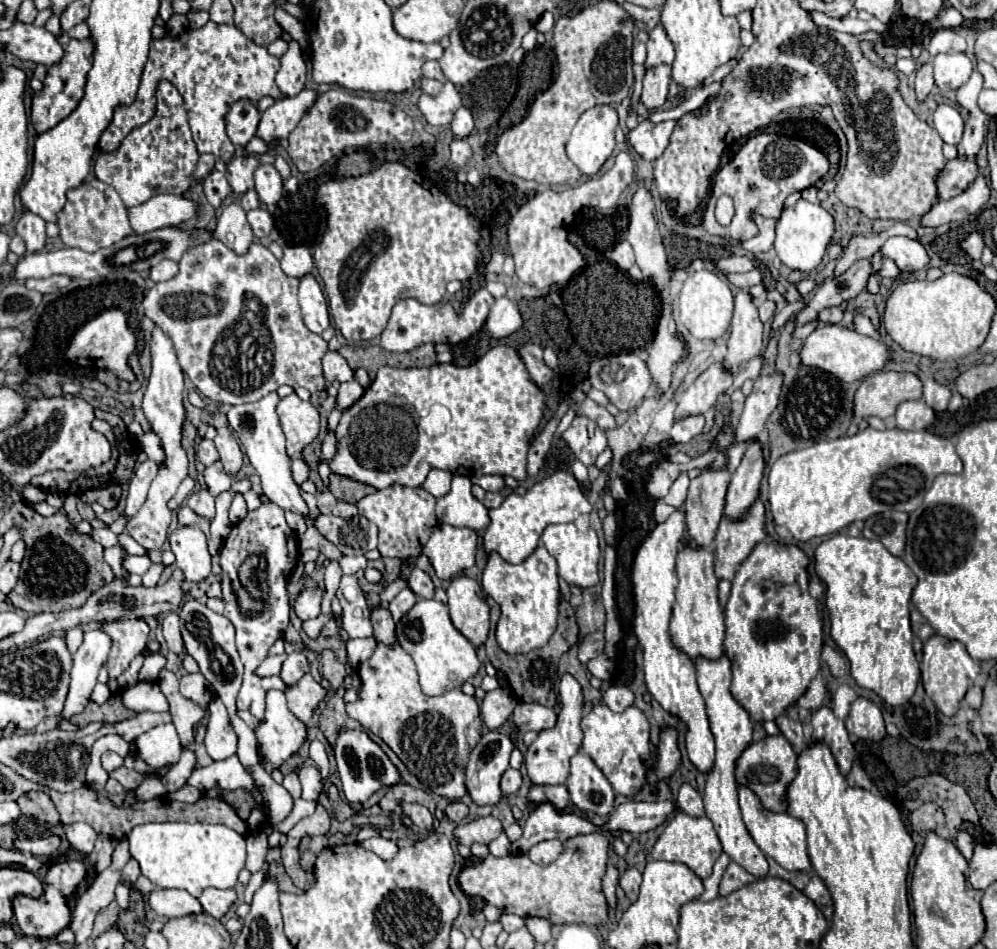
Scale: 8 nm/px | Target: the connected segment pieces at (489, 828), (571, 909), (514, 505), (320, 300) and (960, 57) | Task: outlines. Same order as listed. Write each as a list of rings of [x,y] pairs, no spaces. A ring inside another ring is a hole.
[[[478,817],[466,825],[456,827],[454,837],[458,839],[458,843],[462,845],[472,845],[472,843],[492,843],[498,835],[502,833],[502,823],[494,817]]]
[[[590,833],[590,835],[576,835],[572,839],[566,839],[564,851],[550,865],[536,865],[526,855],[506,855],[500,859],[488,855],[476,865],[464,867],[458,877],[458,883],[468,897],[482,897],[486,903],[494,905],[500,913],[514,913],[520,917],[544,917],[552,925],[584,923],[584,925],[600,927],[608,921],[608,911],[610,911],[608,901],[602,893],[602,877],[606,873],[608,847],[610,841],[604,833]]]
[[[558,471],[552,477],[534,483],[526,495],[510,493],[500,507],[488,511],[490,525],[486,527],[482,537],[484,553],[486,557],[490,557],[492,553],[498,553],[508,563],[522,563],[538,547],[544,527],[552,523],[570,523],[578,515],[590,513],[592,509],[594,507],[588,503],[588,499],[580,491],[574,475],[566,471]]]
[[[308,273],[300,279],[298,301],[302,307],[302,317],[304,317],[306,327],[320,335],[330,325],[330,315],[328,315],[328,305],[326,305],[326,297],[322,293],[322,287],[318,285],[318,281],[312,273]]]
[[[964,53],[936,55],[934,57],[934,81],[942,91],[962,87],[974,69],[974,63]]]

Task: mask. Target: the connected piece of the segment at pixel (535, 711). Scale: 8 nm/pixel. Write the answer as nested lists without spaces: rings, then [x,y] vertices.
[[[518,703],[512,713],[512,721],[520,729],[520,733],[552,729],[556,725],[556,719],[558,719],[556,711],[540,703]]]

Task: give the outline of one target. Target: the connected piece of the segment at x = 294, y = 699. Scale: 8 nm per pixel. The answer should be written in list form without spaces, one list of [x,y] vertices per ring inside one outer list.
[[[304,675],[294,687],[286,691],[288,699],[288,709],[304,723],[308,723],[318,709],[318,703],[324,699],[326,691],[322,689],[320,683],[312,679],[312,675]]]

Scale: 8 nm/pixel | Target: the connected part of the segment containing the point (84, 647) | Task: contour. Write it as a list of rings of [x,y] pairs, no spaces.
[[[90,629],[84,633],[84,643],[74,653],[72,683],[70,683],[70,691],[68,691],[64,709],[60,713],[58,725],[82,713],[88,707],[92,689],[98,683],[98,671],[106,663],[108,653],[110,653],[108,635],[104,635],[100,629]]]

